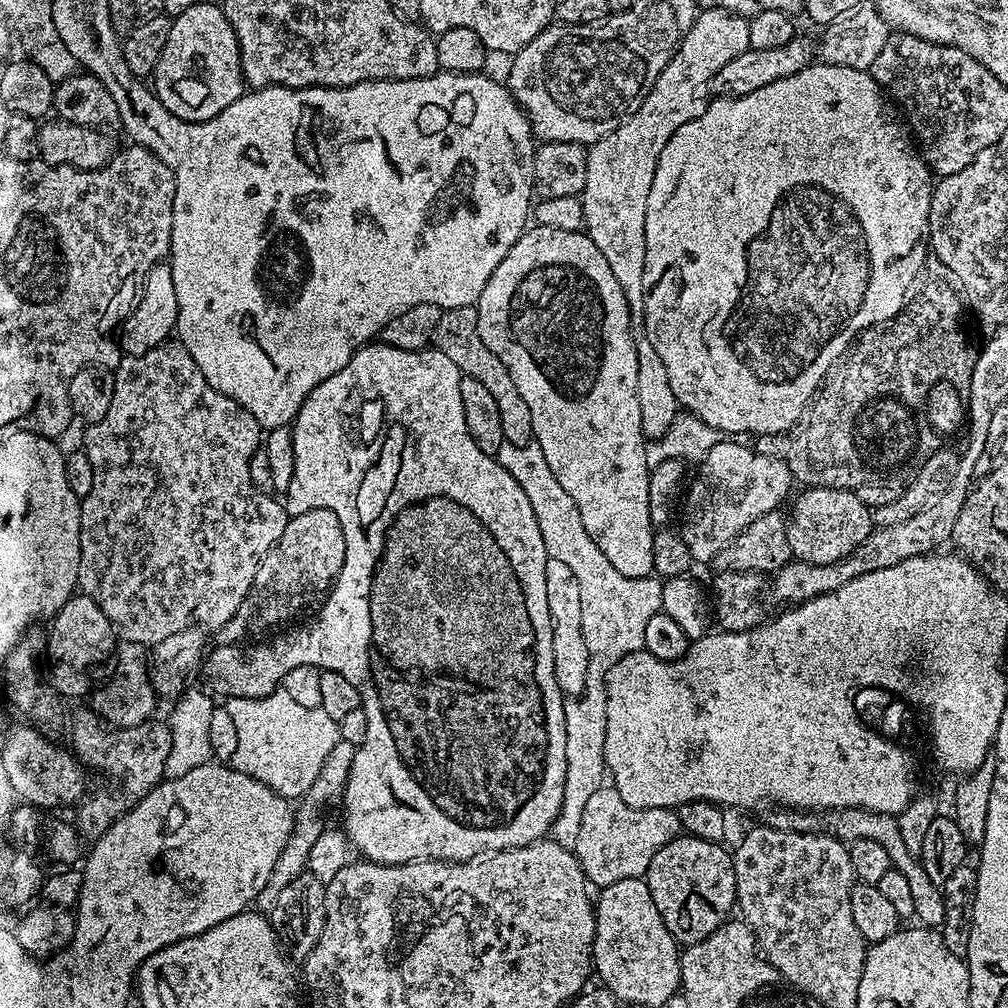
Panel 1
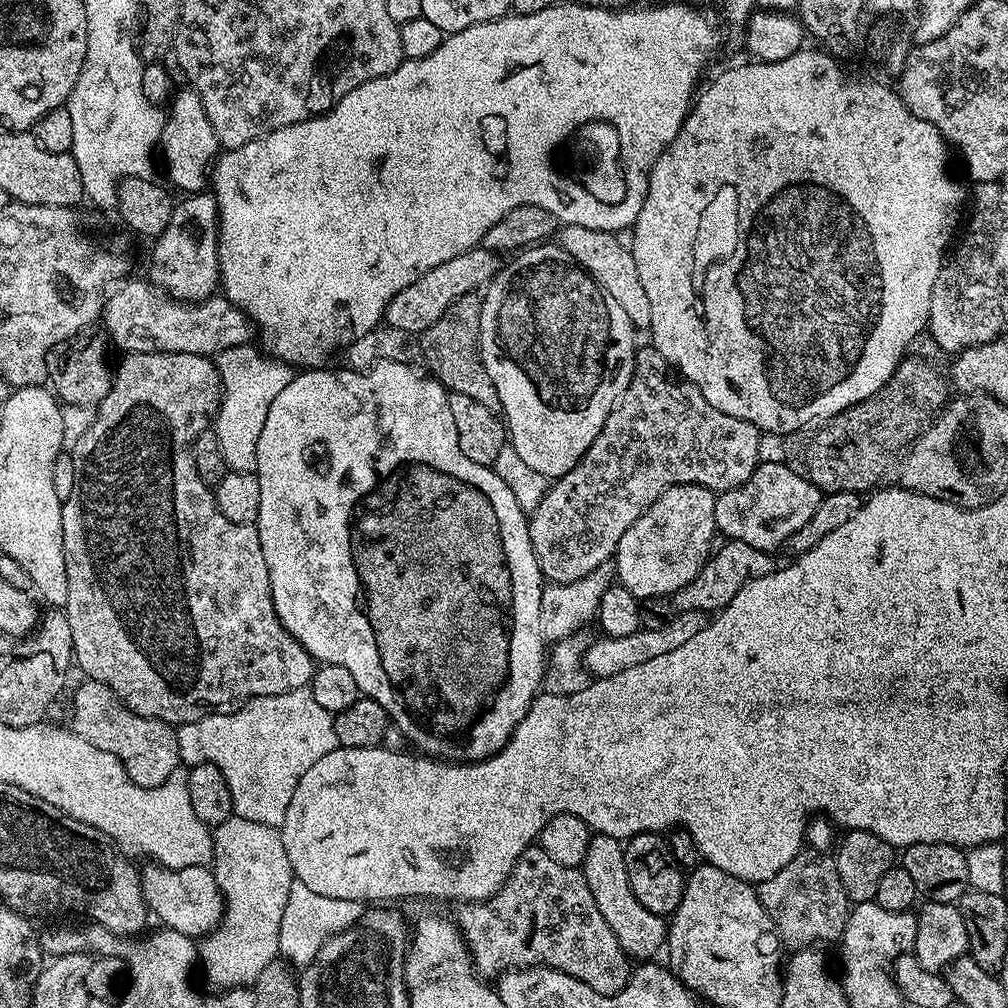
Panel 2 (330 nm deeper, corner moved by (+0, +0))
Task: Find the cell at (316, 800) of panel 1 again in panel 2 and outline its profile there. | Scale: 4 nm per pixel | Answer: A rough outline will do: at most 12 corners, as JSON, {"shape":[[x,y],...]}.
{"shape":[[213,829],[220,925],[198,946],[209,991],[279,955],[295,880],[283,833]]}

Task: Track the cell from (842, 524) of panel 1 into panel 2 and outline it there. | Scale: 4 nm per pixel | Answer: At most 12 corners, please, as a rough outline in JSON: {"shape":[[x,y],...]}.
{"shape":[[784,462],[717,495],[721,537],[783,549],[820,489]]}

